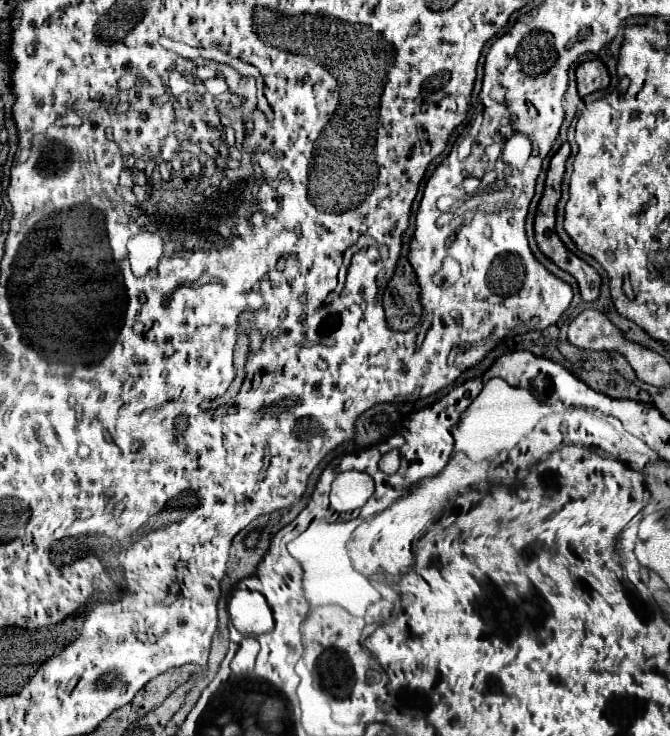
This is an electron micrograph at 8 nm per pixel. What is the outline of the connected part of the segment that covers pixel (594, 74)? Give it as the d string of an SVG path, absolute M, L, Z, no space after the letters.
M600 59L580 63L576 69L576 77L578 77L580 97L586 97L586 95L600 91L600 89L606 89L610 83L610 75Z

